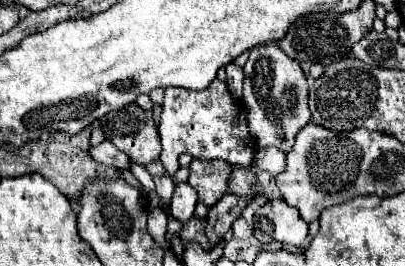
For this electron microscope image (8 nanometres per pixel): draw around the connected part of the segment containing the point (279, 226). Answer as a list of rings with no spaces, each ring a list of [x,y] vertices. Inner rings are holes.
[[[271,199],[253,215],[253,231],[261,243],[279,241],[301,247],[309,235],[309,225],[299,217],[299,211],[283,199]]]

